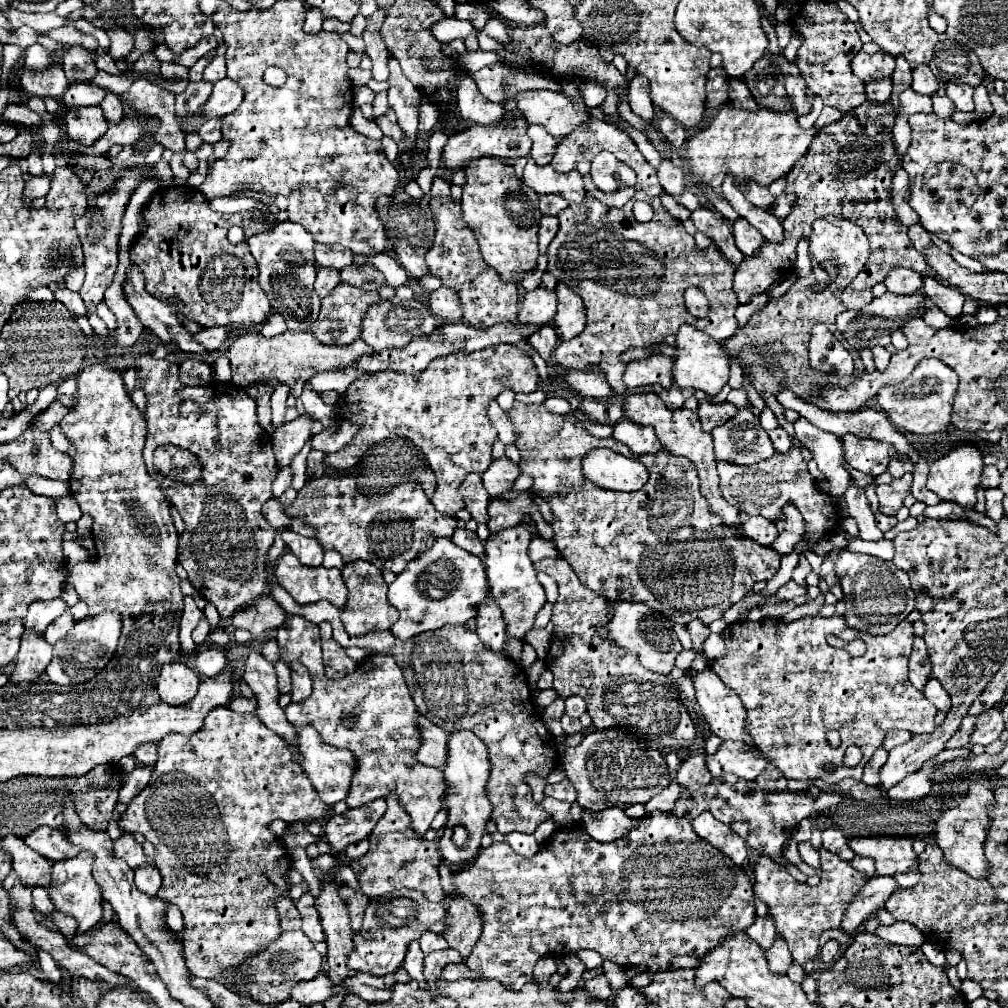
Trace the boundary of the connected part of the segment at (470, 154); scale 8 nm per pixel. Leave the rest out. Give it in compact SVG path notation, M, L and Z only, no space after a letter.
M523 116L519 118L519 132L507 132L507 128L495 128L495 126L491 126L491 128L487 128L487 126L471 126L465 132L449 136L449 140L447 140L447 144L445 144L443 152L441 152L441 160L443 160L443 164L445 164L445 168L449 172L457 172L459 168L467 166L471 160L481 158L481 156L499 156L499 158L527 156L529 148L531 148L531 140L527 138L525 128L527 128L527 124L523 124Z

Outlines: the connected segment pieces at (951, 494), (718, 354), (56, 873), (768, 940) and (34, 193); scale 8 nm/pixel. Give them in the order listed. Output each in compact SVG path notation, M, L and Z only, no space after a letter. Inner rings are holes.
M955 444L933 460L929 470L927 488L941 500L953 500L961 506L973 508L975 486L983 470L983 456L973 444Z
M683 324L677 332L675 342L677 354L673 356L673 384L677 388L695 388L707 394L717 394L729 380L729 356L719 342L709 340L707 334L699 332L691 324Z
M79 852L71 860L55 862L53 874L51 874L51 884L49 884L47 892L49 892L49 898L51 898L57 912L69 914L77 920L79 932L85 932L87 928L95 926L103 916L103 912L101 912L101 900L103 898L101 898L99 886L93 880L93 868L91 868L91 854L89 852Z
M755 918L755 922L745 932L763 950L769 950L773 946L773 942L775 942L775 936L777 936L775 924L773 924L771 918Z
M41 174L41 176L33 176L27 184L25 184L25 202L37 198L37 196L45 196L49 192L49 184L51 184L51 178L47 174Z

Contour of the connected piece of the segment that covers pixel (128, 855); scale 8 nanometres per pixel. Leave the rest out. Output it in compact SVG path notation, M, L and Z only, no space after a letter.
M123 832L117 840L113 840L113 852L115 852L117 858L121 858L123 862L127 862L131 868L147 864L145 862L147 856L143 852L143 846L133 838L133 834Z

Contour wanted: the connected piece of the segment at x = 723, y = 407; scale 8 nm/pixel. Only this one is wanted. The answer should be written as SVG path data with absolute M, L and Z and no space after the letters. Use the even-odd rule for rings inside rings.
M699 400L699 420L705 432L711 432L715 426L727 422L731 416L735 416L737 406L733 406L731 402L723 402L723 404L709 404L705 400Z

